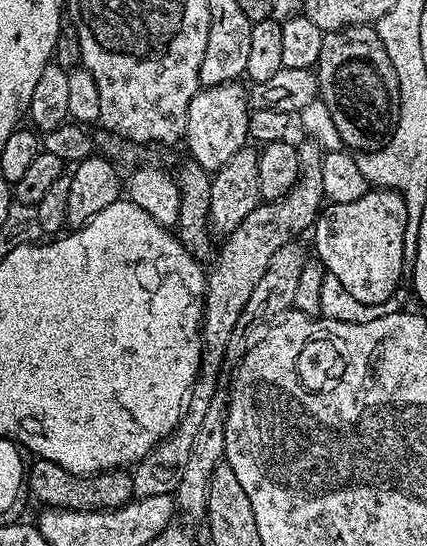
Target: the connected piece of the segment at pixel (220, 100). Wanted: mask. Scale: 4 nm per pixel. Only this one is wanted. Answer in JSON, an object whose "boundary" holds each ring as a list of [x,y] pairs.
{"boundary":[[[232,82],[229,84],[218,84],[209,88],[200,87],[197,94],[193,94],[193,102],[189,102],[189,114],[187,115],[187,135],[185,137],[185,145],[191,151],[190,159],[194,163],[200,164],[204,170],[214,174],[218,168],[225,166],[225,162],[229,162],[229,158],[233,158],[233,154],[237,154],[237,150],[248,147],[249,137],[249,92],[246,87],[242,88],[242,83]]]}

